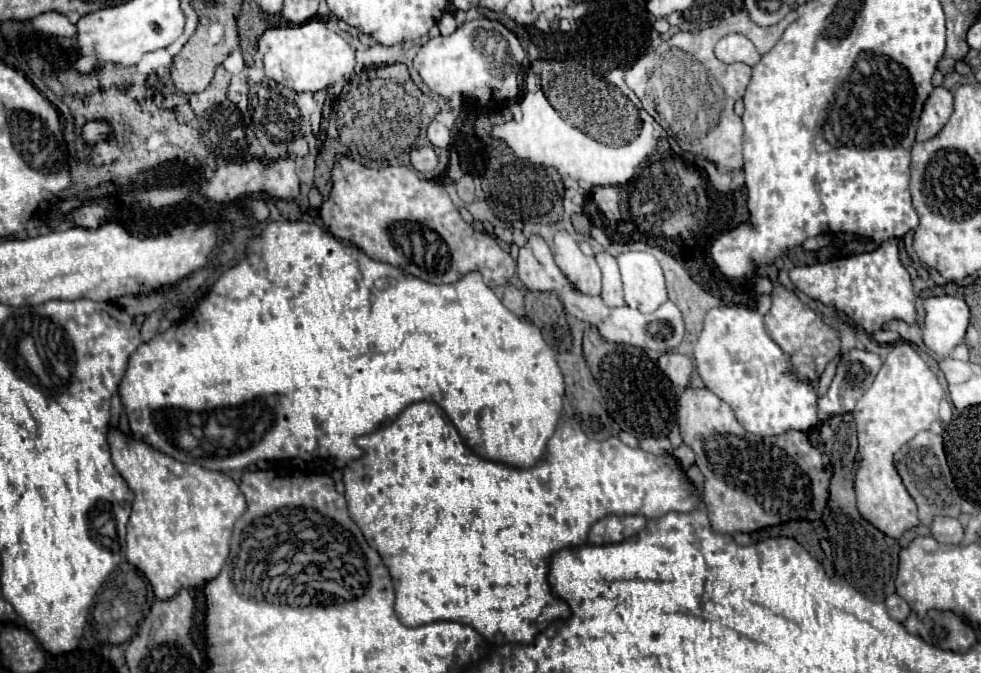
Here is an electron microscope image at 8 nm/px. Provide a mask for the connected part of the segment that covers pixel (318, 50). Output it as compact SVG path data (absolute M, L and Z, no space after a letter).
M311 19L301 25L271 27L259 39L267 77L297 93L321 91L339 81L341 77L351 75L356 55L364 53L368 48L362 43L359 43L358 47L350 45L341 35L331 31L321 19Z

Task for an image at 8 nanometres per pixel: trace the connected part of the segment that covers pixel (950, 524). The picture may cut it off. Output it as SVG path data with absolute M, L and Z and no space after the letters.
M937 517L931 525L931 535L939 543L949 543L949 545L959 545L963 541L963 527L957 519L951 517Z

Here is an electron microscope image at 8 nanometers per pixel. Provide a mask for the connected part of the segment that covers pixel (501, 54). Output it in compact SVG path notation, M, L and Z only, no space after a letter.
M475 19L459 27L449 37L433 37L415 55L413 67L419 71L425 85L441 97L461 93L485 105L485 97L511 99L519 93L519 71L525 51L519 39L497 21Z

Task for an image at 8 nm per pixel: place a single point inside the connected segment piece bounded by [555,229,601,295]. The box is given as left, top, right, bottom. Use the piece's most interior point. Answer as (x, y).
(582, 271)

